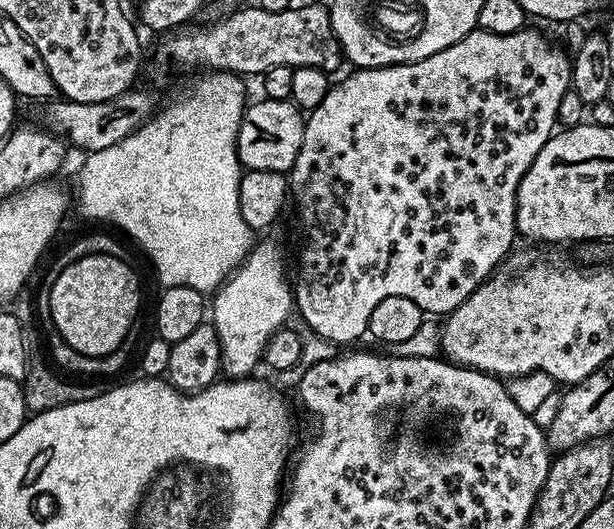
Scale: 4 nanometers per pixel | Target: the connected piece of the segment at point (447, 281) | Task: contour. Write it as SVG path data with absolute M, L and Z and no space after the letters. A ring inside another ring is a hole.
M478 29L467 33L467 37L455 41L455 45L451 45L418 63L396 63L390 67L366 67L364 69L353 69L350 72L350 75L342 83L334 82L330 86L327 97L323 97L323 101L319 101L315 110L308 112L303 129L303 145L299 145L299 157L293 162L293 169L287 175L292 202L297 202L297 215L301 218L302 225L305 226L301 231L302 237L305 238L305 244L301 247L301 268L297 271L297 283L295 279L295 311L298 316L301 314L302 320L300 322L304 326L310 327L319 337L338 345L353 343L361 334L364 336L369 330L371 309L375 309L375 305L379 305L379 301L384 301L386 297L407 297L411 301L415 301L415 305L419 305L422 313L429 314L430 311L433 315L444 317L459 305L463 305L463 301L467 301L467 297L471 297L471 293L475 293L475 289L479 289L479 285L500 267L502 259L514 250L513 239L518 238L517 190L527 173L527 169L531 169L531 161L535 161L539 149L543 149L543 145L547 145L549 136L554 134L555 128L558 126L558 124L556 125L557 114L561 111L561 102L564 101L565 94L567 96L570 94L573 81L573 65L570 56L568 54L565 56L564 49L556 47L543 32L532 31L532 29L516 31L515 33L487 33Z

